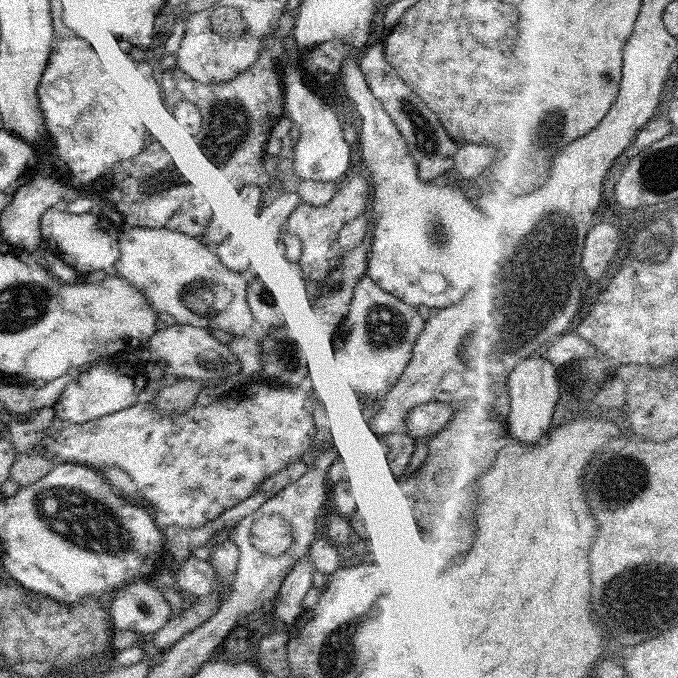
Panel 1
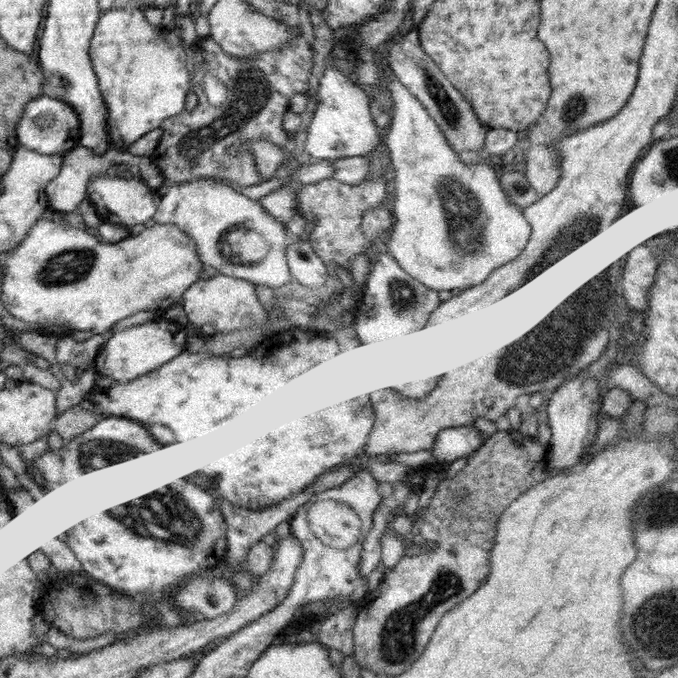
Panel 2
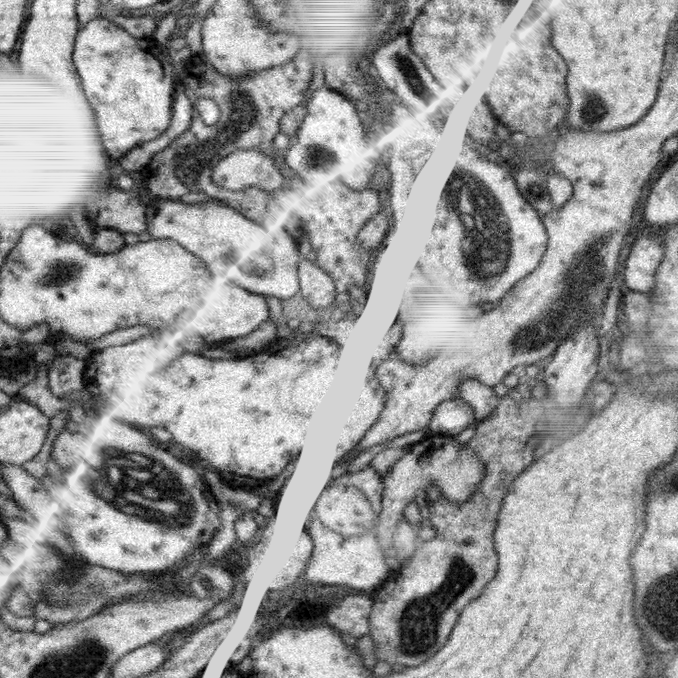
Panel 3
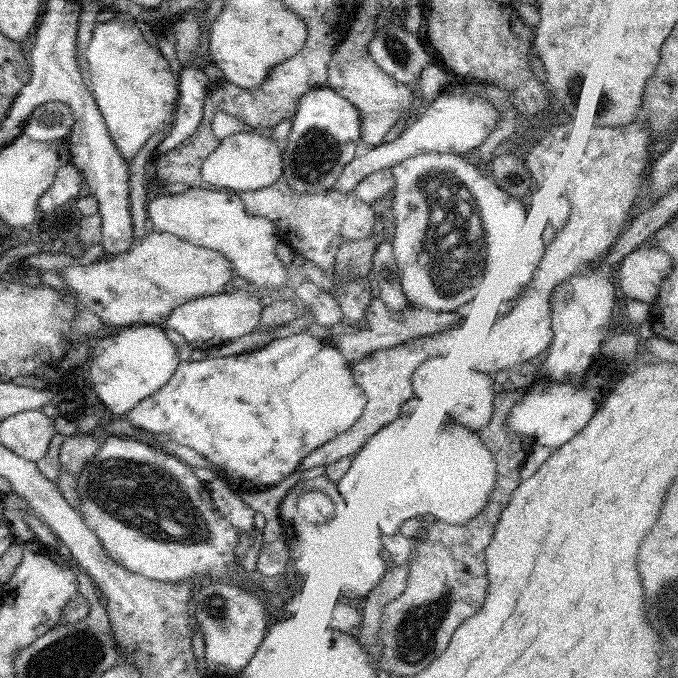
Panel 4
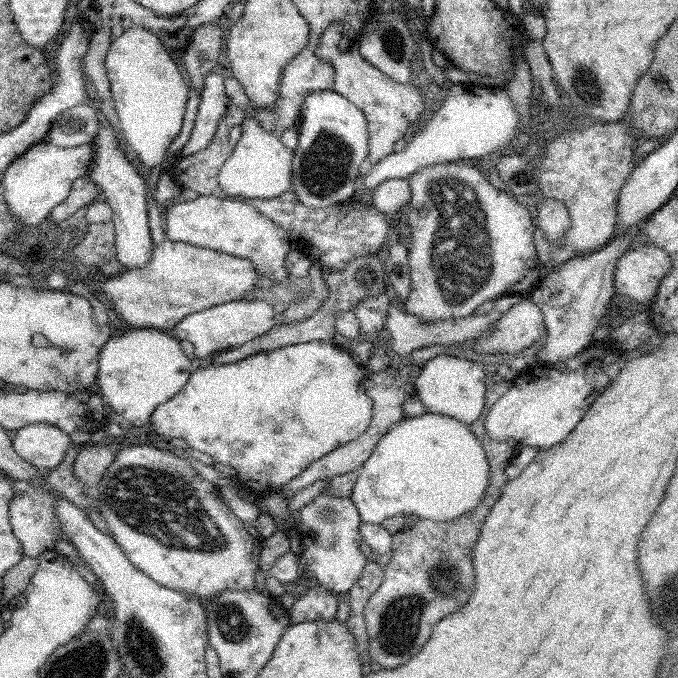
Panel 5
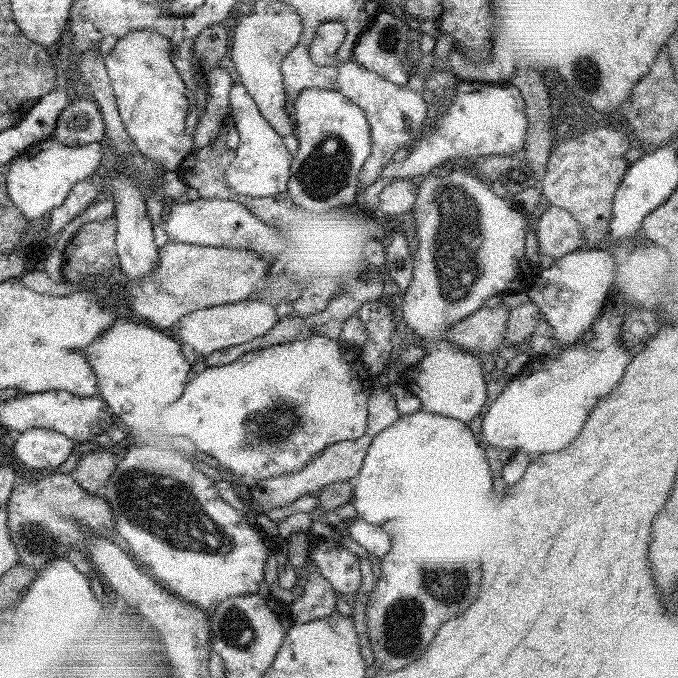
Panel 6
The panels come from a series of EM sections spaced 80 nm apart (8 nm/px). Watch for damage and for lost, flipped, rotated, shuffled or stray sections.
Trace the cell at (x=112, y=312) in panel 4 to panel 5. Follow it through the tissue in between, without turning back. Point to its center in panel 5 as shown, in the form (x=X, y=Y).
(x=181, y=279)

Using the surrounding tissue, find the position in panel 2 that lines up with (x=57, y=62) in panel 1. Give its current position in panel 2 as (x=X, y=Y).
(x=104, y=24)

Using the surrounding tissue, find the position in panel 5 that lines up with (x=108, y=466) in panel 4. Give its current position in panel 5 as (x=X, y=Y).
(x=120, y=472)

